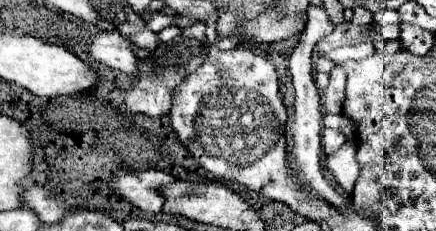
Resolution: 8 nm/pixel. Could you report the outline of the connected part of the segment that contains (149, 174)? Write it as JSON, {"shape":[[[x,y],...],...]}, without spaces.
{"shape":[[[156,169],[128,173],[116,181],[114,193],[126,199],[130,205],[142,209],[144,213],[160,213],[164,199],[158,195],[156,189],[168,181],[174,181],[174,177]]]}

